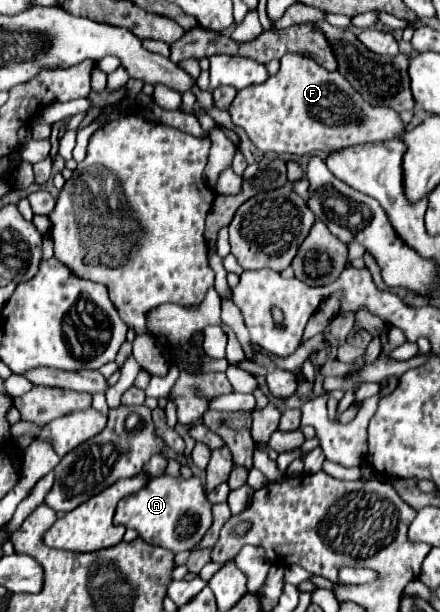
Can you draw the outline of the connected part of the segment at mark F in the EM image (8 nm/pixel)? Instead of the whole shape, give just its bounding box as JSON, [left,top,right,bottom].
[228,54,404,158]

